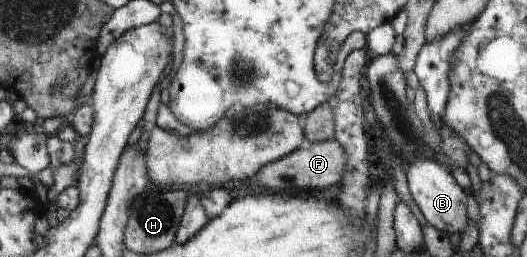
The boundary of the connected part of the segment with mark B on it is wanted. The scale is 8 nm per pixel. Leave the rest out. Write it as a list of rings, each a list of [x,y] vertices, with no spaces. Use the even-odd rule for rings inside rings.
[[[416,157],[413,161],[408,162],[405,170],[412,198],[426,218],[428,225],[445,232],[448,236],[452,234],[460,234],[461,236],[462,230],[468,224],[468,216],[466,216],[468,196],[456,184],[456,180],[450,176],[448,169],[436,164],[436,162]]]

